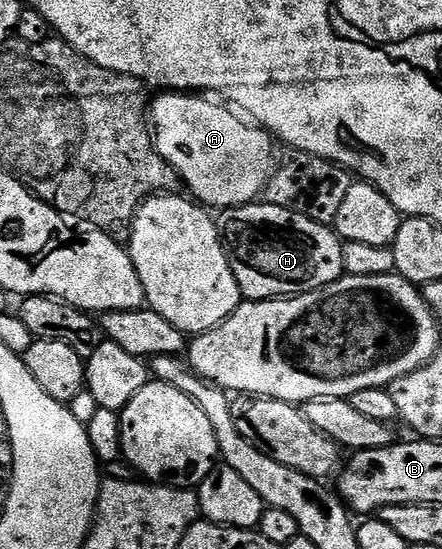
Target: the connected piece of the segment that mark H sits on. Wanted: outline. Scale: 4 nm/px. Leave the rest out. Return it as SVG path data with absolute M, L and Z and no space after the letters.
M253 202L244 204L241 208L225 208L219 213L218 227L228 265L245 301L279 300L317 292L319 288L325 288L345 275L342 262L344 244L335 231L331 227L310 222L302 218L302 214L294 214L282 206Z

